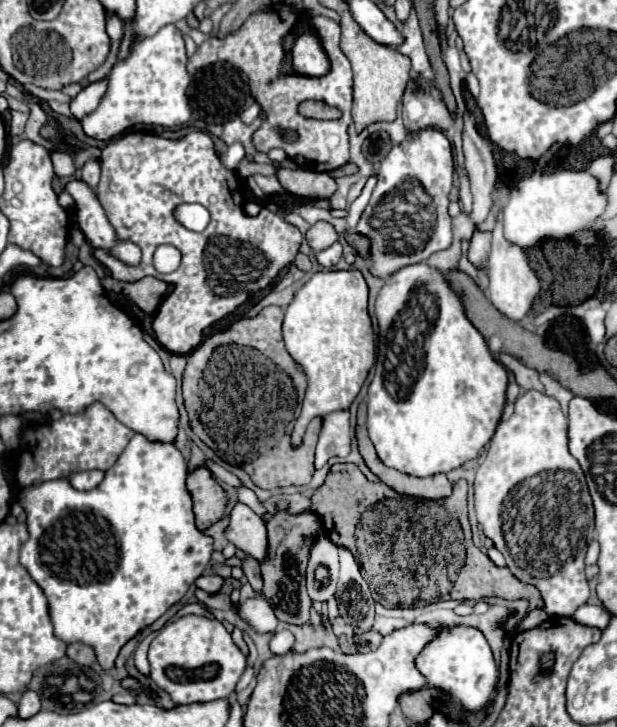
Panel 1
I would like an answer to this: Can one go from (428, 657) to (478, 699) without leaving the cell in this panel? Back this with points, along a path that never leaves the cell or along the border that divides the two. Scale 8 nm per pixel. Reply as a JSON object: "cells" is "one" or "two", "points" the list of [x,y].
{"cells":"one","points":[[459,655],[470,684]]}

